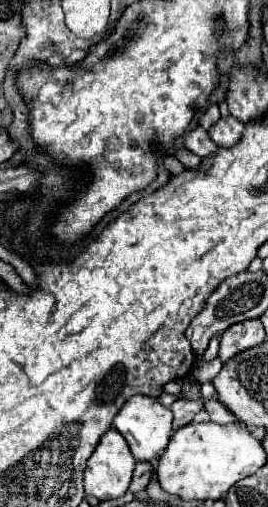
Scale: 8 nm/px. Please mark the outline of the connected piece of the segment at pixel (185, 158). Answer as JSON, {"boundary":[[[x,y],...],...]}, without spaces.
{"boundary":[[[176,151],[176,157],[182,157],[182,163],[184,163],[186,169],[194,169],[202,163],[202,159],[198,155],[190,153],[190,151]]]}

